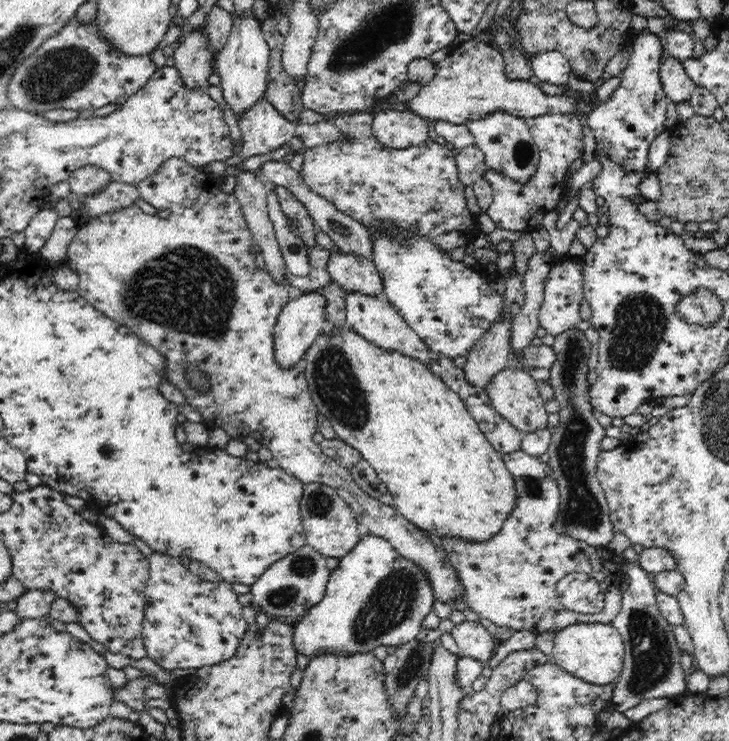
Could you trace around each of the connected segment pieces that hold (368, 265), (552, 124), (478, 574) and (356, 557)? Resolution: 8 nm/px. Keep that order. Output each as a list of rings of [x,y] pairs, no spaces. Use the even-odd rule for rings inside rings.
[[[338,248],[338,252],[328,258],[327,269],[333,280],[347,292],[382,295],[382,279],[371,258]]]
[[[577,114],[536,116],[527,119],[531,134],[537,147],[541,150],[538,167],[530,180],[520,183],[510,177],[488,169],[483,174],[483,179],[490,184],[493,190],[493,199],[487,213],[498,228],[504,230],[528,230],[542,225],[544,215],[556,209],[558,202],[564,197],[565,189],[562,184],[566,180],[572,162],[583,154],[582,131],[586,123]]]
[[[521,448],[510,454],[501,454],[506,468],[514,479],[514,511],[509,514],[502,529],[490,540],[480,543],[470,543],[454,537],[442,537],[439,543],[454,571],[457,573],[462,588],[462,600],[468,608],[474,610],[480,617],[491,620],[496,626],[506,627],[512,631],[528,631],[535,635],[541,632],[560,632],[563,628],[580,623],[611,624],[622,610],[623,592],[620,591],[620,580],[623,572],[619,558],[609,551],[608,546],[599,550],[590,547],[583,541],[572,539],[572,536],[556,531],[556,518],[560,512],[561,496],[558,483],[553,475],[552,467],[540,460],[540,457],[530,456]],[[570,574],[588,574],[593,577],[605,593],[605,607],[598,614],[582,614],[564,608],[557,596],[557,584]]]
[[[362,533],[359,544],[332,568],[323,598],[294,616],[292,638],[296,651],[312,658],[318,654],[342,655],[373,652],[378,646],[397,646],[416,639],[422,621],[433,610],[435,594],[424,569],[400,555],[384,537]]]

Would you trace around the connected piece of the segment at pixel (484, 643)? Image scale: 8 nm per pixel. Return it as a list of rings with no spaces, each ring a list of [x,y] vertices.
[[[464,621],[457,624],[451,634],[460,648],[459,656],[471,657],[482,663],[495,654],[494,639],[479,622]]]

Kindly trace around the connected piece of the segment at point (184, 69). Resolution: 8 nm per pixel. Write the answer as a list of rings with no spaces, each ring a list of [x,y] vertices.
[[[189,27],[175,45],[175,49],[175,68],[180,71],[184,84],[188,89],[197,86],[206,90],[209,85],[208,77],[214,73],[211,66],[214,52],[210,49],[208,38]]]

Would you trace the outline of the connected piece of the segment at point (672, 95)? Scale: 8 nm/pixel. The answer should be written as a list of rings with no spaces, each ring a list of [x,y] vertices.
[[[668,57],[659,69],[663,92],[676,105],[689,102],[697,84],[685,72],[679,59]]]

